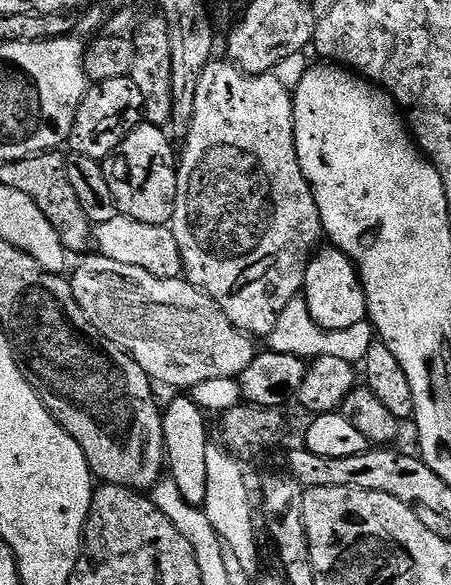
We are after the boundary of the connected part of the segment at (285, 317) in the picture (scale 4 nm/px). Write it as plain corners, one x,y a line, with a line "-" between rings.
302,296
290,300
282,312
278,312
278,321
266,336
267,349
274,353
286,353
305,360
321,358
322,356
338,356
341,360
353,364
363,363
366,352
370,352
372,343
377,341
376,332
372,329
371,322
365,320
354,324
354,328
341,330
324,330
310,316
310,308

